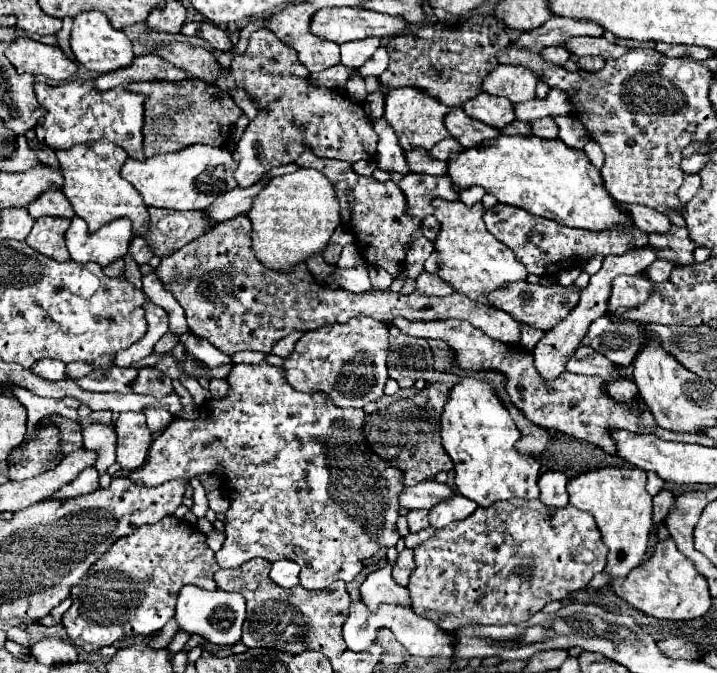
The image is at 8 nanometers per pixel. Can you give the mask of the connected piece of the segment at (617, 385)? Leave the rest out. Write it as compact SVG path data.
M627 378L609 380L609 382L605 382L605 386L607 386L607 394L613 396L613 400L617 400L621 404L633 402L637 398L637 386L635 386L635 382L631 382Z

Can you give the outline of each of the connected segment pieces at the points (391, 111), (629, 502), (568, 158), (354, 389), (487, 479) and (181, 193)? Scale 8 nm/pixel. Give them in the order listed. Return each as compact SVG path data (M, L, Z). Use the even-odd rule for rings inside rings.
M401 88L401 90L391 90L387 96L376 91L367 96L362 106L372 121L381 117L387 120L387 124L395 130L399 146L403 150L413 150L413 148L431 150L437 142L441 142L443 138L449 138L449 132L445 130L445 124L443 124L443 116L447 114L449 108L445 108L445 104L437 102L435 98L421 94L419 90Z
M599 468L579 474L567 482L569 504L593 514L599 532L603 536L605 546L609 548L607 554L607 568L605 572L611 578L627 576L633 568L643 562L647 552L651 524L651 496L645 490L647 474L637 468Z
M497 136L481 146L451 154L447 162L449 178L459 188L483 186L487 194L493 194L499 202L523 208L535 216L585 230L607 230L633 224L605 190L601 174L591 166L587 154L569 148L559 138L541 140L537 136Z
M357 316L345 324L331 324L305 332L293 352L283 362L287 382L301 392L323 392L327 400L341 408L363 408L383 396L387 382L387 332L385 322Z
M467 376L463 382L453 386L441 418L441 438L447 456L455 462L457 492L477 502L481 508L513 496L525 500L539 498L537 480L541 464L533 456L525 456L515 450L521 432L505 406L501 406L489 382Z
M197 144L173 154L151 156L141 162L127 158L127 162L121 168L121 176L137 188L147 206L185 212L205 210L209 208L209 204L215 202L217 196L233 190L237 186L233 182L233 170L237 170L237 162L233 160L227 148Z

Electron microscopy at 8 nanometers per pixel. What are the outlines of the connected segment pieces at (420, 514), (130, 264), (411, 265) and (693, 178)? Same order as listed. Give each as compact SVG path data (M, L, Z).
M411 510L407 514L407 524L409 524L409 530L411 532L419 532L423 530L425 526L429 526L429 512L427 510Z
M129 254L123 260L125 260L125 278L127 278L127 282L131 282L135 288L141 288L141 272L139 272L139 266L133 260L129 260Z
M419 236L411 248L407 250L407 258L405 258L405 270L407 270L407 280L403 284L403 288L399 290L399 294L411 294L415 290L415 280L417 276L423 272L423 264L429 258L429 254L433 252L431 242L425 236Z
M689 174L683 180L683 186L677 190L677 198L681 204L687 204L699 190L699 176L697 174Z

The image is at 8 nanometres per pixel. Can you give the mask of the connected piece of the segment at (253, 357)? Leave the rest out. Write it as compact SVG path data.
M235 352L231 356L233 364L239 364L239 362L253 364L253 362L261 362L261 360L265 360L265 354L261 354L261 352Z

